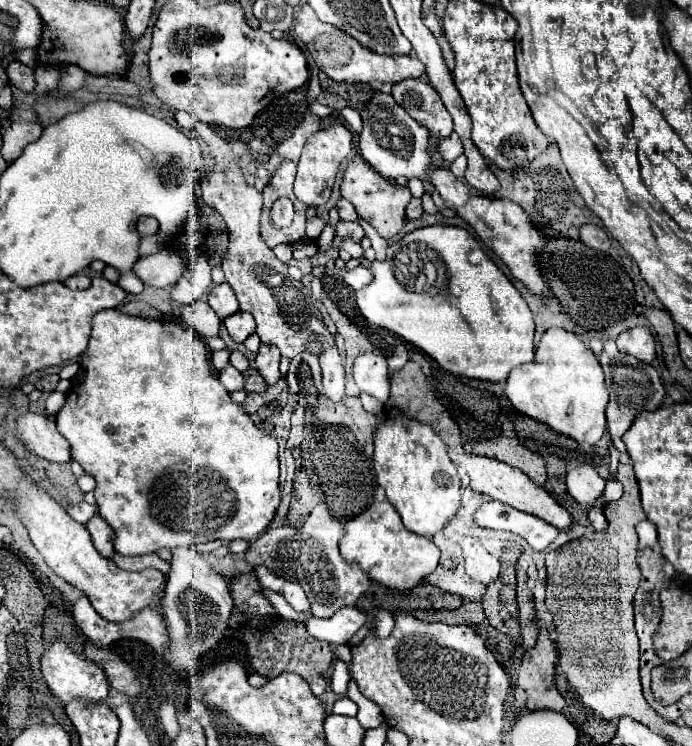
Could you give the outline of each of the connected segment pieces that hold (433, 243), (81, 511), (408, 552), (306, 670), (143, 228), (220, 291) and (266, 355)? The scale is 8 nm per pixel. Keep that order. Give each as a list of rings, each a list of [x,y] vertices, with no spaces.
[[[431,225],[431,227],[423,227],[423,229],[415,229],[411,233],[407,233],[403,239],[395,241],[393,245],[389,245],[387,249],[387,259],[383,263],[379,261],[368,261],[363,259],[364,251],[357,241],[350,238],[340,238],[335,236],[333,239],[333,249],[337,251],[345,250],[352,258],[361,260],[361,264],[371,267],[373,271],[373,283],[365,289],[361,289],[357,293],[357,305],[361,309],[361,314],[365,315],[365,319],[373,325],[373,327],[381,327],[387,329],[389,333],[405,339],[407,343],[419,347],[421,351],[425,351],[429,357],[433,357],[445,371],[453,373],[453,375],[463,375],[463,377],[473,377],[473,379],[483,379],[483,381],[505,381],[509,371],[513,371],[513,367],[525,365],[529,361],[533,361],[535,355],[535,347],[533,347],[533,333],[535,333],[535,321],[533,321],[533,313],[527,305],[527,301],[521,297],[521,293],[517,291],[517,287],[511,283],[511,279],[497,267],[497,263],[479,247],[479,243],[475,241],[475,237],[471,233],[467,233],[467,229],[463,227],[449,227],[449,225]]]
[[[81,501],[79,505],[69,507],[67,511],[69,511],[69,515],[71,515],[77,523],[87,523],[87,519],[97,513],[97,507],[95,507],[95,505],[89,505],[89,503],[85,503],[85,501]]]
[[[373,501],[361,515],[347,519],[339,551],[345,561],[357,563],[373,581],[399,591],[415,587],[437,567],[439,561],[437,545],[427,537],[407,531],[389,501]]]
[[[277,619],[269,631],[249,629],[249,631],[241,631],[239,637],[245,641],[249,665],[257,673],[261,673],[269,679],[273,679],[281,673],[287,673],[287,671],[297,673],[311,685],[311,691],[315,695],[321,695],[325,691],[327,683],[323,679],[323,673],[329,669],[329,665],[333,661],[333,651],[331,651],[331,645],[327,641],[321,641],[321,639],[315,639],[313,635],[309,635],[305,625]]]
[[[141,217],[141,219],[137,221],[137,231],[139,231],[141,237],[157,235],[157,231],[159,231],[159,223],[157,223],[155,219],[151,219],[151,217]]]
[[[227,283],[215,285],[209,291],[207,301],[209,301],[209,305],[213,307],[213,311],[217,313],[219,319],[225,319],[225,317],[229,317],[229,315],[239,311],[239,303],[235,299],[235,293],[233,293],[233,289]]]
[[[261,343],[257,353],[257,371],[265,377],[267,385],[273,385],[281,377],[279,359],[281,359],[281,353],[277,351],[277,347]]]

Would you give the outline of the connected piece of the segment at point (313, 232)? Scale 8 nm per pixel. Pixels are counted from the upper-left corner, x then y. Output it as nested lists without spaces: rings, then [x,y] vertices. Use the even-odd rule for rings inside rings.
[[[321,217],[309,219],[309,221],[307,221],[307,237],[309,237],[309,239],[317,239],[317,237],[321,235],[323,227],[325,227],[325,221],[323,221]]]

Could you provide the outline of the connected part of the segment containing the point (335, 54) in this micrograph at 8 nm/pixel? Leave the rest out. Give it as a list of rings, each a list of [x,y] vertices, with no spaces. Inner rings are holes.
[[[305,3],[295,19],[295,37],[299,45],[309,53],[319,71],[329,75],[333,81],[343,83],[401,83],[405,79],[423,79],[425,67],[417,57],[391,57],[391,55],[373,55],[373,51],[361,47],[357,39],[345,35],[345,31],[333,29],[333,25],[321,23],[315,11]]]

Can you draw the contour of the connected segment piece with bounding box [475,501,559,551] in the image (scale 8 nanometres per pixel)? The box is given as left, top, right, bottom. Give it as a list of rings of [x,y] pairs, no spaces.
[[[487,501],[477,509],[475,517],[481,527],[517,533],[531,545],[533,551],[545,551],[549,543],[559,535],[559,529],[547,521],[541,521],[529,513],[521,513],[499,501]]]

